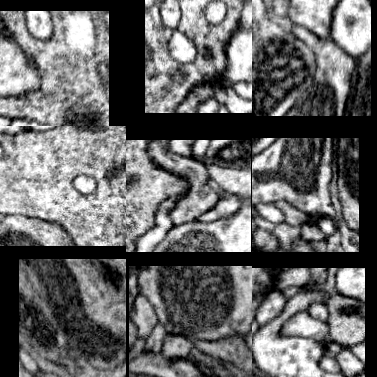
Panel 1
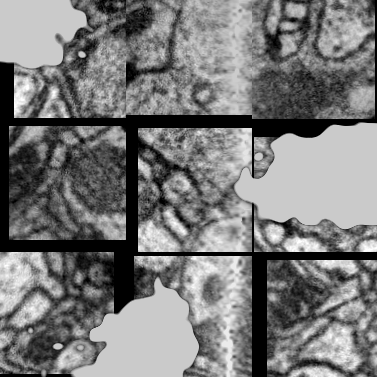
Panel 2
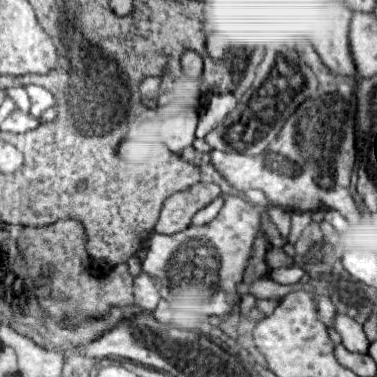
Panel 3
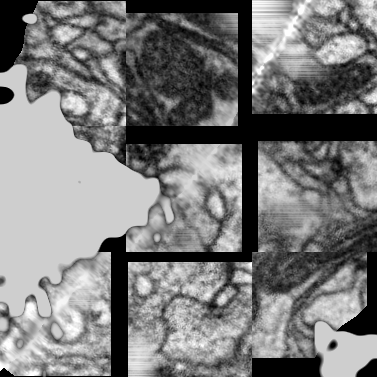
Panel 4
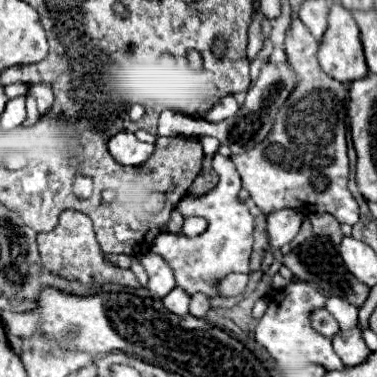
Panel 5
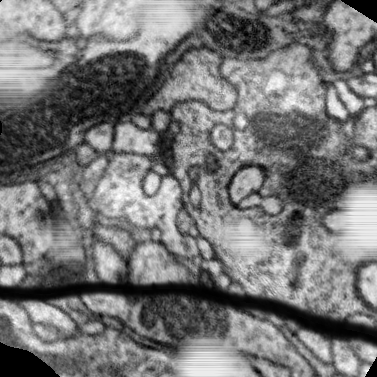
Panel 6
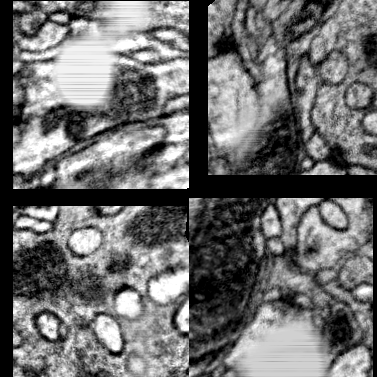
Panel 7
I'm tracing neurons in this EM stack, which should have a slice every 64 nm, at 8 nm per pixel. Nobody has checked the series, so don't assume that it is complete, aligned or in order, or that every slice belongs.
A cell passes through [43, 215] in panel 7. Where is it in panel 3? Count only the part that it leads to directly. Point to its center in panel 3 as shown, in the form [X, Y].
[20, 121]

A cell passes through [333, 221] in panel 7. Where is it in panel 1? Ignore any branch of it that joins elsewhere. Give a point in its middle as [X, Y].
[228, 207]

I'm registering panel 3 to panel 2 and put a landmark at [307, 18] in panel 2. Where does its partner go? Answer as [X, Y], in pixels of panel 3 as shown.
[19, 90]

